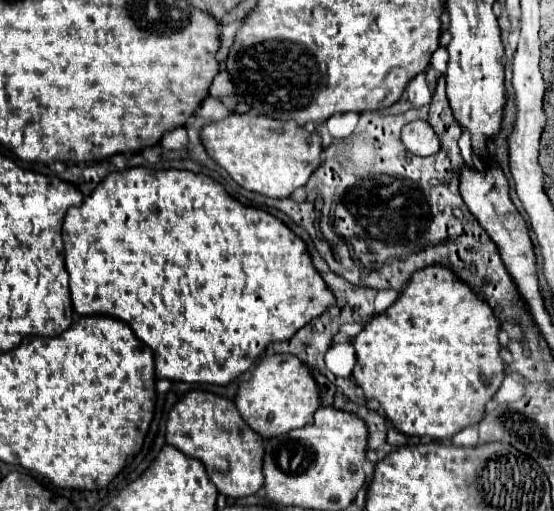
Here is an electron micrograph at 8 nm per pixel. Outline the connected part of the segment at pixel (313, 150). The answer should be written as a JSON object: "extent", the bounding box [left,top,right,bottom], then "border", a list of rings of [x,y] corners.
{"extent":[201,113,321,197],"border":[[[231,113],[229,117],[221,121],[207,123],[201,129],[201,143],[207,151],[207,155],[223,167],[243,189],[255,191],[267,197],[289,197],[297,187],[303,187],[311,173],[321,165],[321,139],[317,133],[309,133],[305,127],[295,125],[293,121],[275,121],[269,117],[261,115],[251,115],[251,113]]]}

